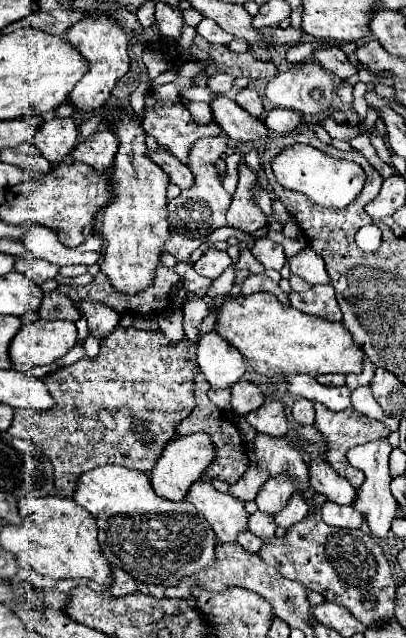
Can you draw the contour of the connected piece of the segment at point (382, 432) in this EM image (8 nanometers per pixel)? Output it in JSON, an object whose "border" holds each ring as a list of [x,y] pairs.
{"border":[[[314,402],[314,410],[316,410],[316,422],[314,422],[314,428],[324,436],[326,444],[328,444],[328,448],[326,448],[326,452],[324,452],[326,462],[328,462],[340,476],[344,476],[344,478],[358,490],[358,488],[362,486],[362,482],[364,482],[364,476],[362,476],[360,470],[356,470],[356,468],[350,466],[350,462],[348,462],[348,458],[346,458],[346,452],[348,452],[350,448],[356,448],[356,446],[366,444],[366,442],[370,442],[370,440],[376,440],[376,438],[388,438],[390,430],[388,430],[382,422],[364,416],[364,414],[356,412],[354,408],[348,408],[346,412],[334,412],[334,410],[328,410],[326,406]]]}

